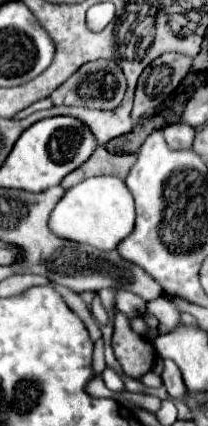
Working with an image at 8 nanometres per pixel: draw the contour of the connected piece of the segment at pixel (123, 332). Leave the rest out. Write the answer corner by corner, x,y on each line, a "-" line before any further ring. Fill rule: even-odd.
115,313
113,325
113,351
117,361
129,377
141,379
141,375
145,375
155,361
155,349
151,341
143,335
137,335
129,325
129,317
123,313

